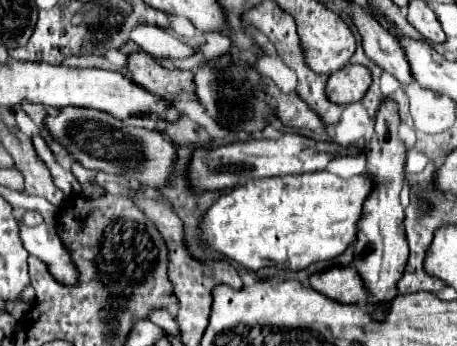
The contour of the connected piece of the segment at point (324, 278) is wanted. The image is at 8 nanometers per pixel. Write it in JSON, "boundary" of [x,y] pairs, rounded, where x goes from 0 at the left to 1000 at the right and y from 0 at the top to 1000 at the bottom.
{"boundary":[[[735,766],[687,789],[678,795],[678,829],[748,882],[796,882],[805,870],[805,841],[775,772]]]}

